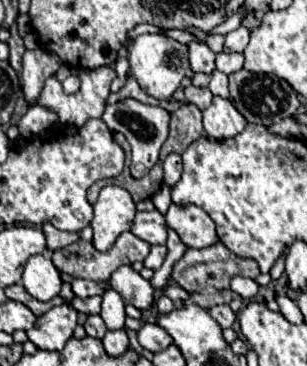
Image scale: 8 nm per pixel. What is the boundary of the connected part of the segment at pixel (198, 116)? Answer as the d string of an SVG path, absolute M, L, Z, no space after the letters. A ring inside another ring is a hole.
M182 104L176 112L172 112L170 120L170 136L160 152L160 162L170 154L182 154L194 140L206 136L202 126L202 112L194 104Z

